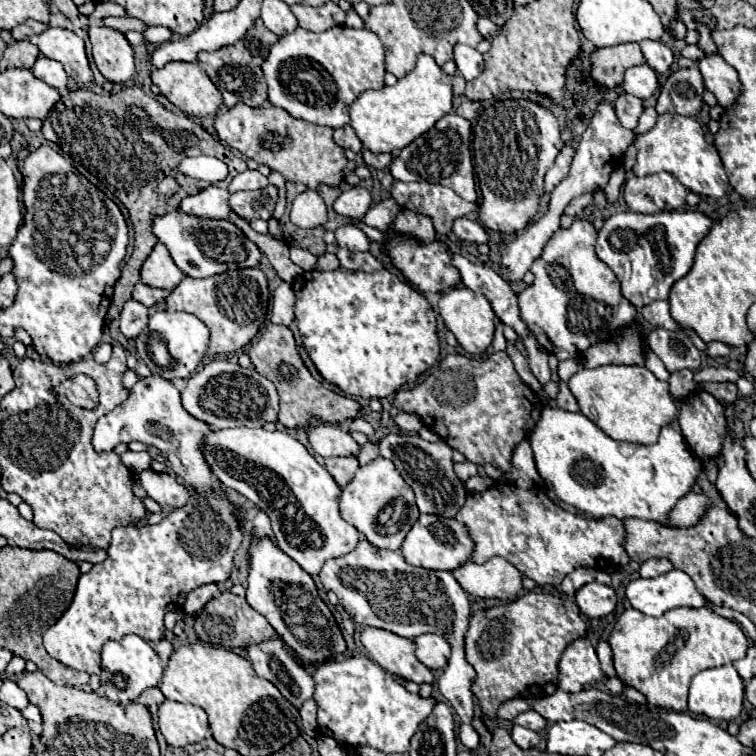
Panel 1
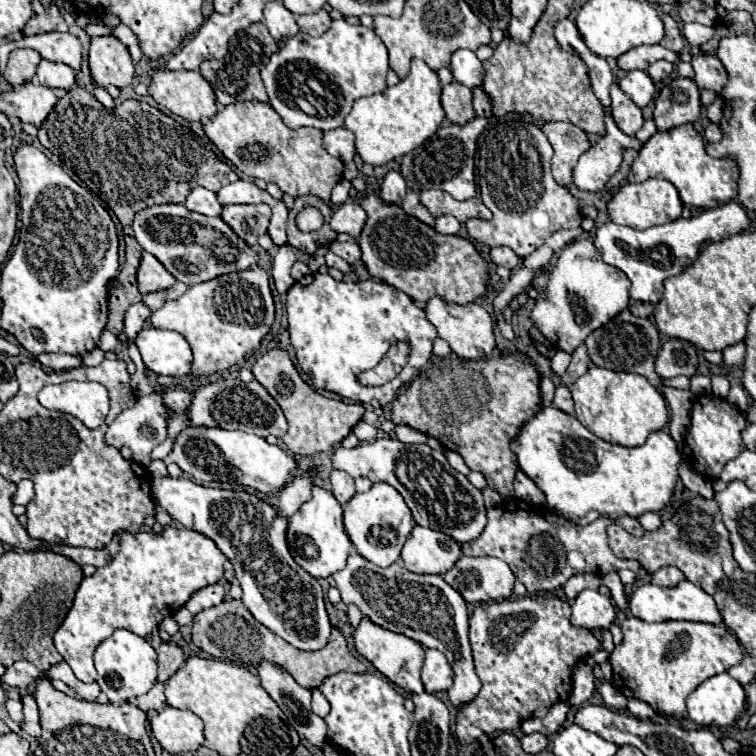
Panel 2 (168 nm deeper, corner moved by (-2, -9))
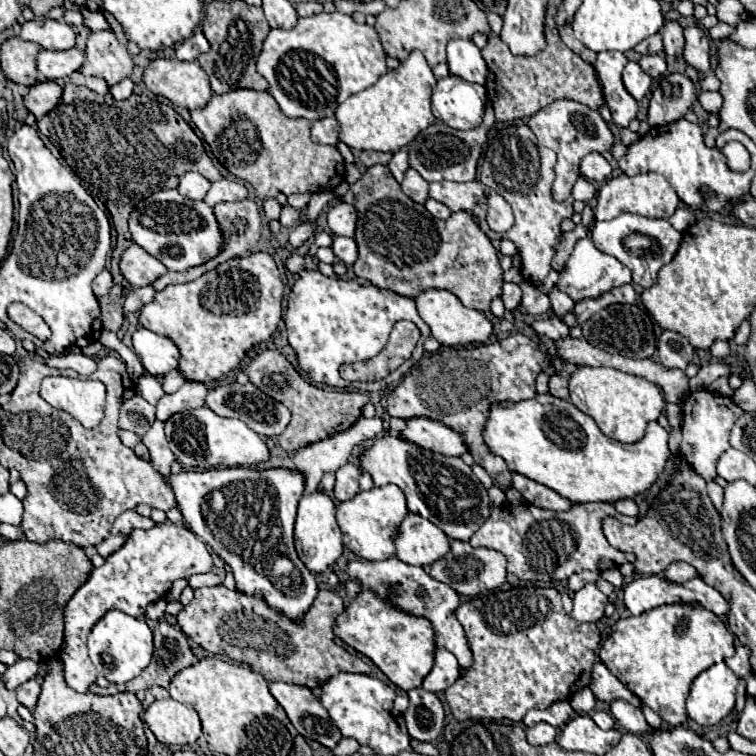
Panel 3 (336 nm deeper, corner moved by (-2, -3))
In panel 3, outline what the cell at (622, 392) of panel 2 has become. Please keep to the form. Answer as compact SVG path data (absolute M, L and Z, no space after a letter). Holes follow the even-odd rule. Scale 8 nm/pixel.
M580 366L570 376L570 402L584 414L592 416L598 428L608 438L626 444L638 442L644 436L648 422L658 420L666 404L662 392L652 382L604 366L600 368Z

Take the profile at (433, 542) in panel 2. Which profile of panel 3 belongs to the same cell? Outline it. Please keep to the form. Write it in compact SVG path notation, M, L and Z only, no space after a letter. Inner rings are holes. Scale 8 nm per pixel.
M408 514L396 538L396 556L412 566L430 566L450 550L448 536L420 514Z

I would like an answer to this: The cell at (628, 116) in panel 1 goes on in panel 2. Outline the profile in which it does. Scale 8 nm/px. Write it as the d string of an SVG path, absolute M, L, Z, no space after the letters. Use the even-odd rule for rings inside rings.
M612 84L610 96L612 96L612 116L614 116L614 122L618 124L618 128L622 132L626 132L628 136L634 136L642 128L642 124L644 124L642 110L618 88L618 84Z

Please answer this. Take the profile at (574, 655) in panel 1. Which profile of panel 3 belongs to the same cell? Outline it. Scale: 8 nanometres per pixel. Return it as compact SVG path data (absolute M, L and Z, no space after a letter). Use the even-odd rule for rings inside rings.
M614 700L610 710L612 710L614 718L618 720L618 724L624 726L632 734L648 734L652 730L648 726L648 722L644 720L644 714L638 708L634 708L628 702L624 702L624 700Z

